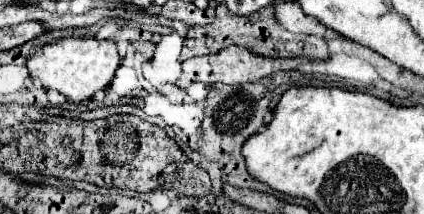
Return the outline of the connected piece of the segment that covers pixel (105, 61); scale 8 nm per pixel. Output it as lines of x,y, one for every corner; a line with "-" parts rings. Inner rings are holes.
65,37
59,39
59,43
49,43
35,51
35,55
27,59
27,69
31,79
39,81
45,89
55,89
69,101
81,103
111,83
119,63
119,53
113,41

